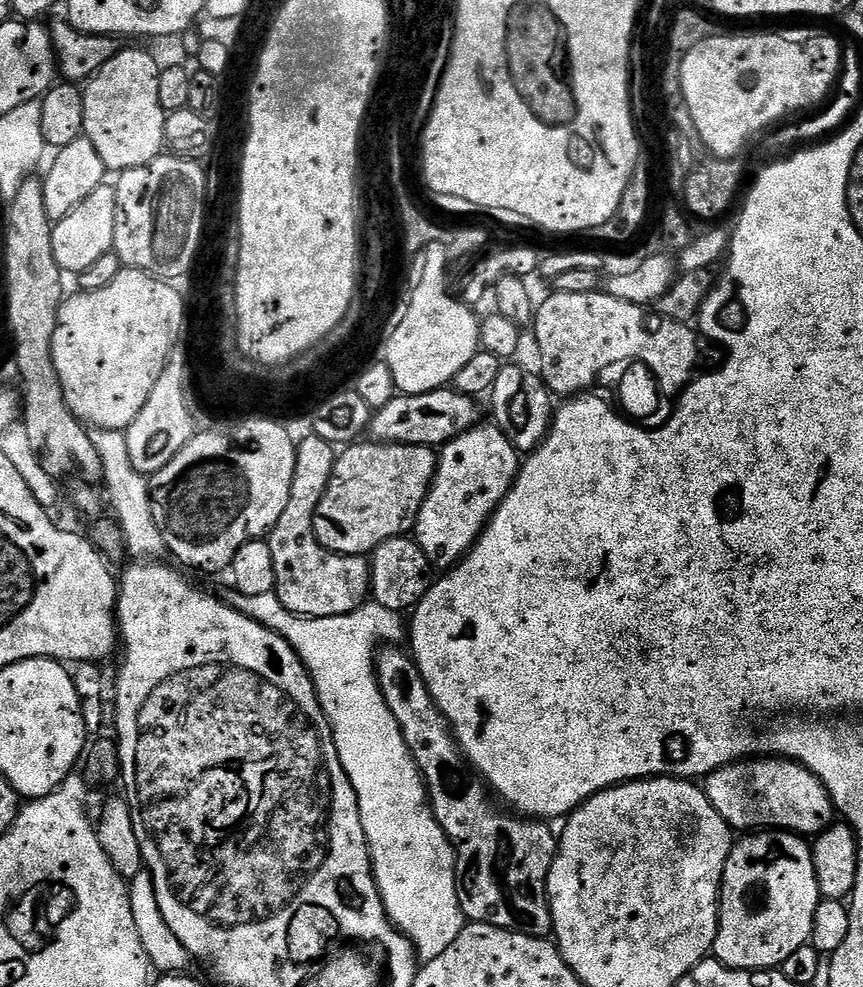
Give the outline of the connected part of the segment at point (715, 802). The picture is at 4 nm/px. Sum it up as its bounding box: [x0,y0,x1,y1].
[702,758,834,838]

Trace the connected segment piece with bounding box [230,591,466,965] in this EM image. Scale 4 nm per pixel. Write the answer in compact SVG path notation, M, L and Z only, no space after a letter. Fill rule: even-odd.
M275 591L253 596L233 595L230 603L243 616L257 620L272 632L284 636L288 645L300 655L300 661L306 666L316 687L320 709L324 711L328 725L332 728L332 741L342 762L342 770L348 776L350 786L358 798L362 830L368 839L372 877L376 882L380 901L384 905L384 913L393 928L408 940L415 959L421 965L429 964L454 943L458 934L462 934L466 921L456 889L456 849L432 813L426 799L424 782L420 779L416 763L412 761L412 751L406 746L402 730L394 714L390 714L380 693L380 687L376 684L374 657L385 642L400 642L396 640L402 639L403 636L405 639L405 617L394 610L386 610L386 606L375 602L366 602L350 614L334 618L296 616L290 610L286 610L282 602L278 602Z

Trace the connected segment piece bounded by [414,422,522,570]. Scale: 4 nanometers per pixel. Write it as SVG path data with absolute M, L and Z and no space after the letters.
M477 423L476 427L458 434L450 443L439 449L436 457L436 473L428 488L426 498L416 515L414 539L416 545L426 554L433 569L447 570L455 568L464 555L476 544L476 540L488 525L488 519L496 513L496 507L504 501L511 490L516 475L520 473L521 453L507 440L503 430L495 423Z

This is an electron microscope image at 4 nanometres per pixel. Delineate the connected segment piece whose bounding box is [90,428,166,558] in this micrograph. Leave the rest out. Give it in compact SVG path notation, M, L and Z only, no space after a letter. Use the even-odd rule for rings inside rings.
M92 428L90 442L94 442L94 450L98 450L98 458L102 458L104 467L103 487L108 487L106 500L116 511L115 519L120 525L120 532L124 535L124 547L129 553L133 552L136 558L160 558L165 555L164 539L154 522L154 514L150 506L149 477L143 476L130 463L130 449L126 447L124 432Z

